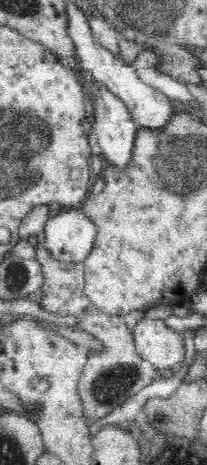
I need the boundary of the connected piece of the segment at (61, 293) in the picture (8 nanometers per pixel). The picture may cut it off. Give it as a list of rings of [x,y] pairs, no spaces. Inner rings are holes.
[[[44,244],[35,248],[33,260],[41,267],[40,286],[36,288],[40,292],[40,308],[56,318],[68,318],[68,329],[92,339],[90,346],[84,346],[86,362],[78,385],[88,420],[108,416],[114,408],[128,402],[140,389],[152,384],[154,380],[162,380],[160,369],[140,356],[133,329],[124,317],[121,314],[108,314],[91,303],[84,292],[83,263],[60,262]]]

